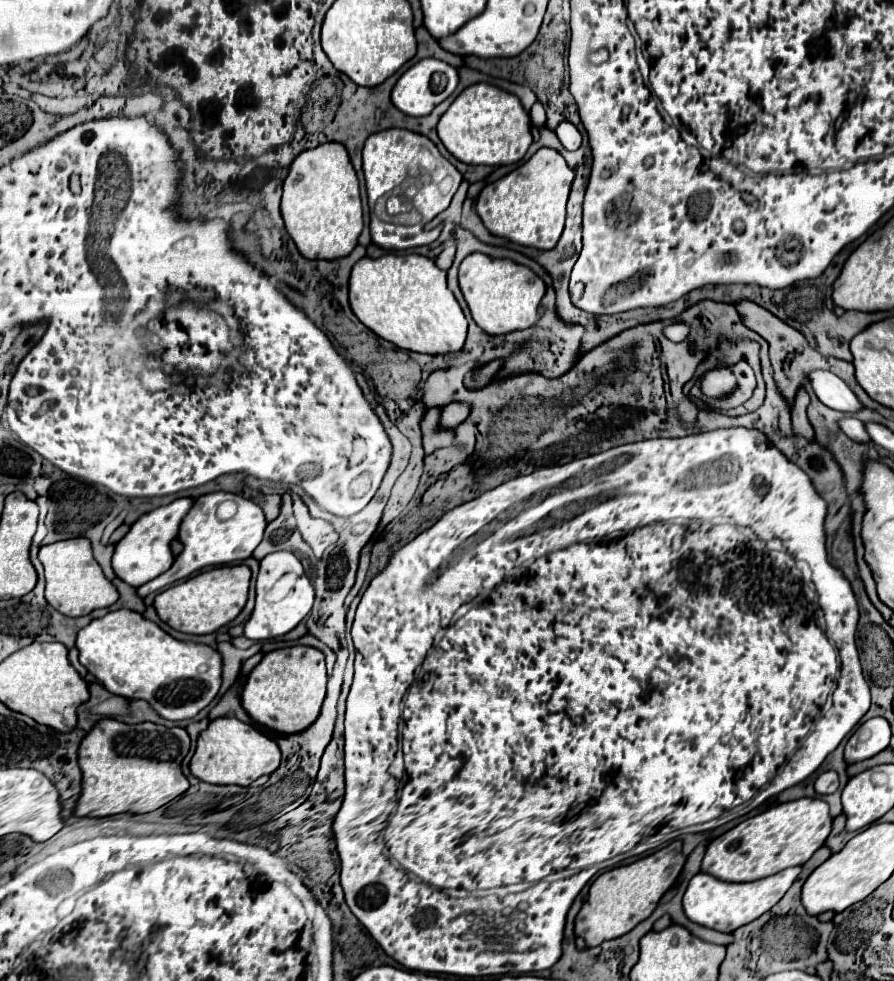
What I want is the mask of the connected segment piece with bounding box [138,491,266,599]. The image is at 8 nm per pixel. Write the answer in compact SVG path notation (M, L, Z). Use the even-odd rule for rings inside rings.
M216 491L216 493L208 493L208 495L198 497L194 501L194 505L190 507L190 511L186 513L186 517L182 519L182 525L180 525L178 539L184 545L182 553L176 557L174 565L166 573L162 573L160 577L152 579L150 583L144 583L142 587L138 587L138 595L144 599L148 593L160 591L160 589L164 589L164 587L168 587L168 585L172 585L172 583L176 583L180 579L186 579L188 575L192 575L194 571L198 571L202 567L226 565L226 563L248 559L252 555L252 551L258 547L258 543L262 541L264 529L266 529L266 519L264 519L262 509L254 501L244 499L242 495L234 495L234 493L226 493L226 491ZM226 499L236 501L238 511L236 511L234 517L230 517L226 521L220 521L216 517L216 509Z

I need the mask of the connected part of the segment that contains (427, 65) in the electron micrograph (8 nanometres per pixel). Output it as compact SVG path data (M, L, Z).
M422 59L416 65L412 65L394 85L392 89L392 103L410 117L424 117L430 115L436 105L440 105L446 97L454 93L458 85L458 71L456 67L440 61L440 59Z

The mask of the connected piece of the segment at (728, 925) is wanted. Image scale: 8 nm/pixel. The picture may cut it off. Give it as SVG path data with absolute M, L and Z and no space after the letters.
M788 867L772 877L764 877L750 883L726 883L726 881L718 881L708 873L698 873L690 879L688 889L684 893L684 913L690 921L702 927L708 927L720 933L732 933L738 927L758 919L762 913L770 911L790 889L790 885L794 883L800 871L802 871L800 867Z

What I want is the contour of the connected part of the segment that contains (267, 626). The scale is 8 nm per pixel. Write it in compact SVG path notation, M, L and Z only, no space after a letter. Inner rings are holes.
M276 551L260 561L260 573L256 581L256 607L244 627L244 635L252 641L274 639L292 631L312 609L314 587L304 573L302 563L292 551Z

